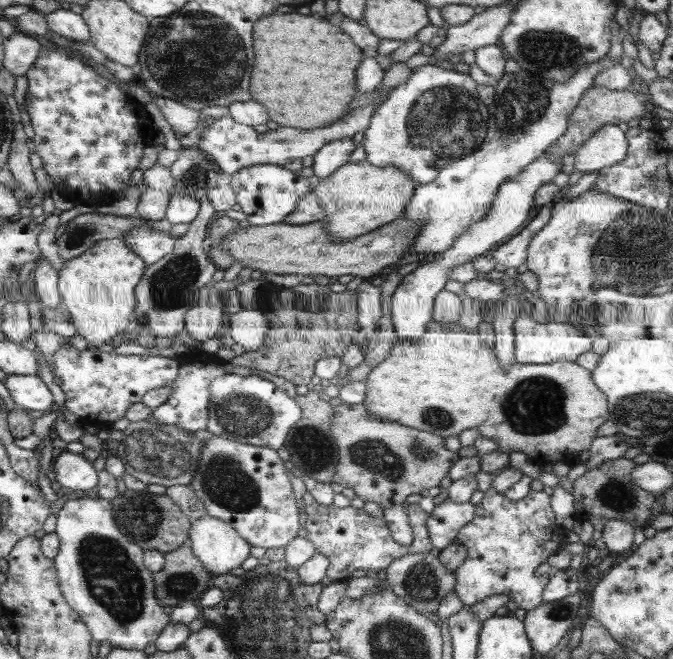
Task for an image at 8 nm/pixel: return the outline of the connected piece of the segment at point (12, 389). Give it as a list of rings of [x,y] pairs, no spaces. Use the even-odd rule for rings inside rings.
[[[36,374],[7,375],[3,384],[15,408],[45,412],[54,408],[51,393]]]

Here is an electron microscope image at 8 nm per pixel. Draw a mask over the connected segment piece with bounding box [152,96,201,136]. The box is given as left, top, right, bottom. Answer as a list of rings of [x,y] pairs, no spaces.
[[[153,96],[152,101],[158,106],[159,112],[174,134],[178,132],[182,136],[187,135],[197,126],[197,120],[201,122],[199,111],[178,104],[178,101],[159,96]]]

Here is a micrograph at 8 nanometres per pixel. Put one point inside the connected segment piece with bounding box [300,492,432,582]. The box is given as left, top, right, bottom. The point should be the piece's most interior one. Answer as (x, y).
(351, 540)

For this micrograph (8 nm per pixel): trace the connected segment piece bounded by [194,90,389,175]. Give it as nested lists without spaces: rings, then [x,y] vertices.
[[[389,90],[380,92],[378,98],[374,98],[367,106],[356,108],[349,114],[349,118],[345,118],[343,122],[335,122],[327,128],[319,128],[319,130],[297,130],[297,128],[277,128],[276,130],[268,130],[263,134],[255,134],[253,127],[250,125],[238,124],[228,114],[213,120],[209,126],[204,126],[199,134],[199,143],[194,146],[201,154],[204,154],[209,162],[211,162],[219,173],[233,175],[235,172],[243,168],[255,166],[257,164],[275,164],[284,165],[296,159],[302,159],[306,156],[313,156],[325,144],[333,142],[333,140],[351,139],[353,135],[359,131],[364,131],[370,124],[370,116],[374,108],[384,100]]]

